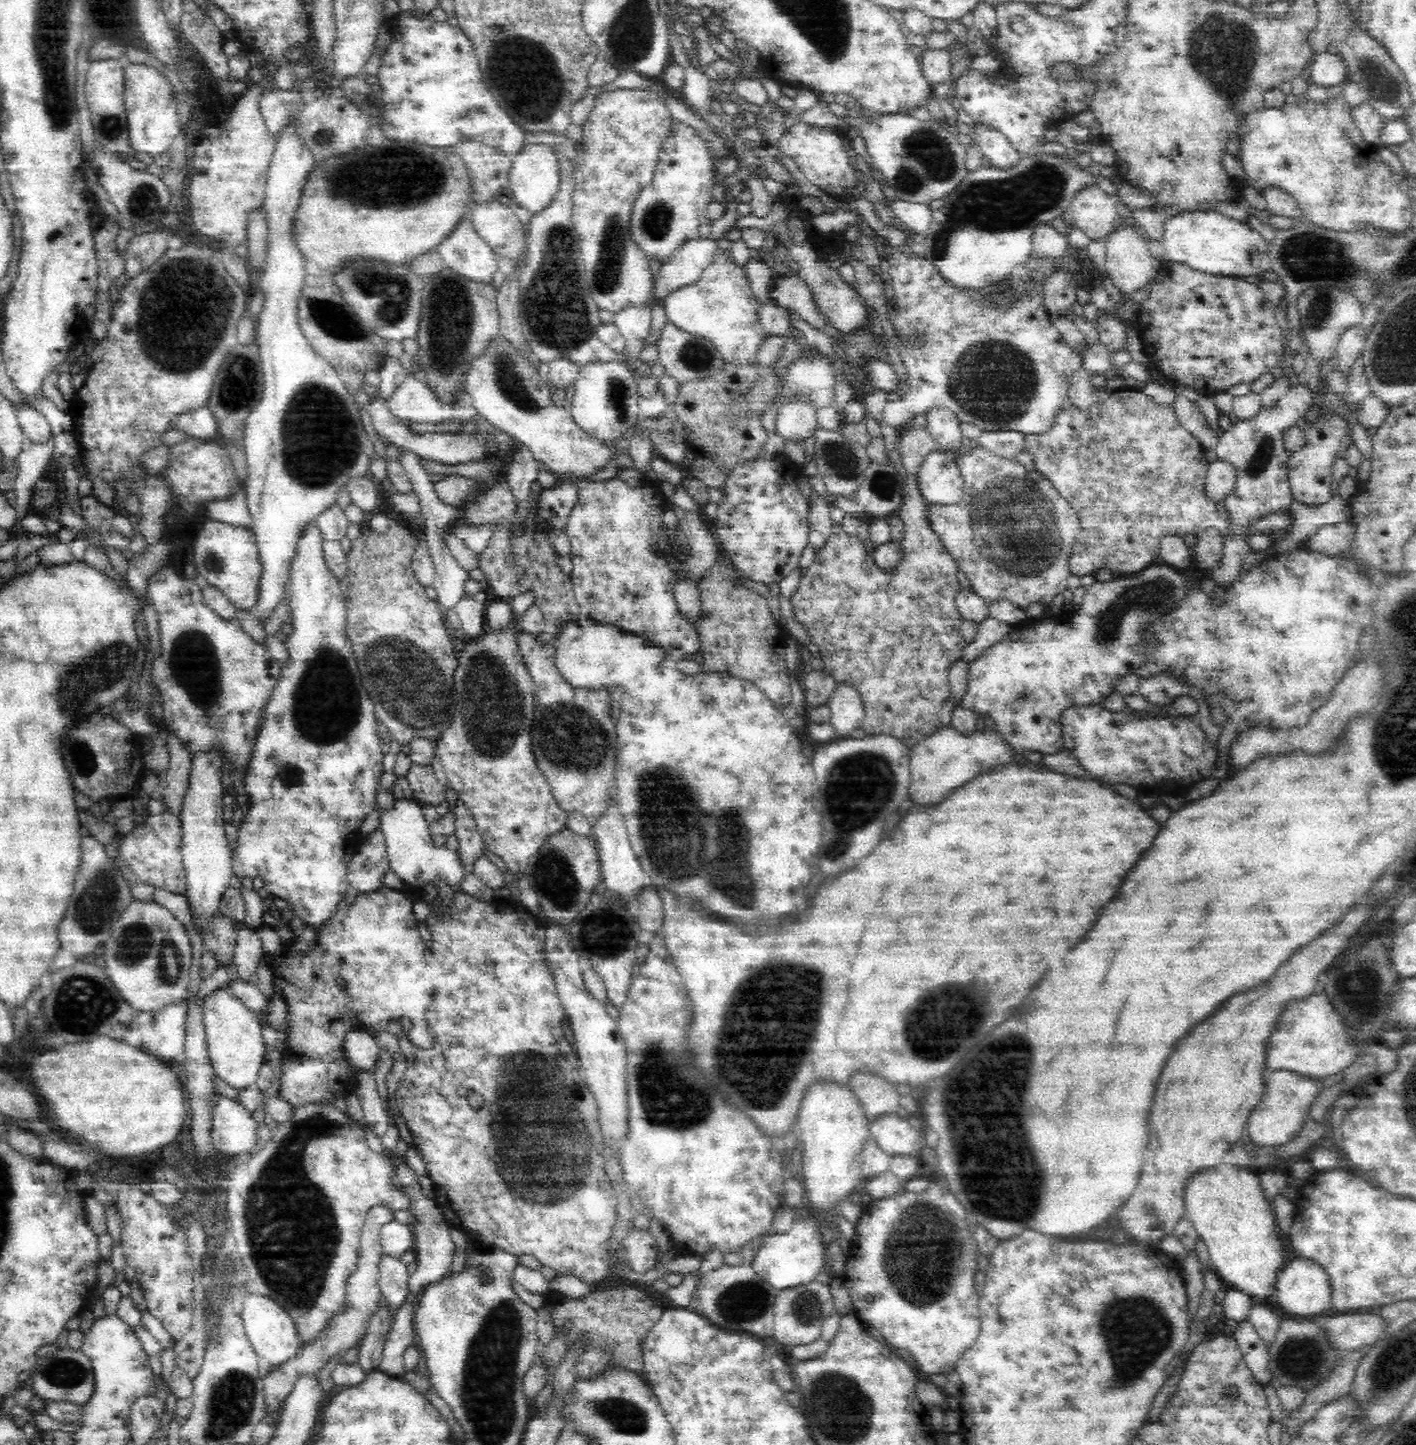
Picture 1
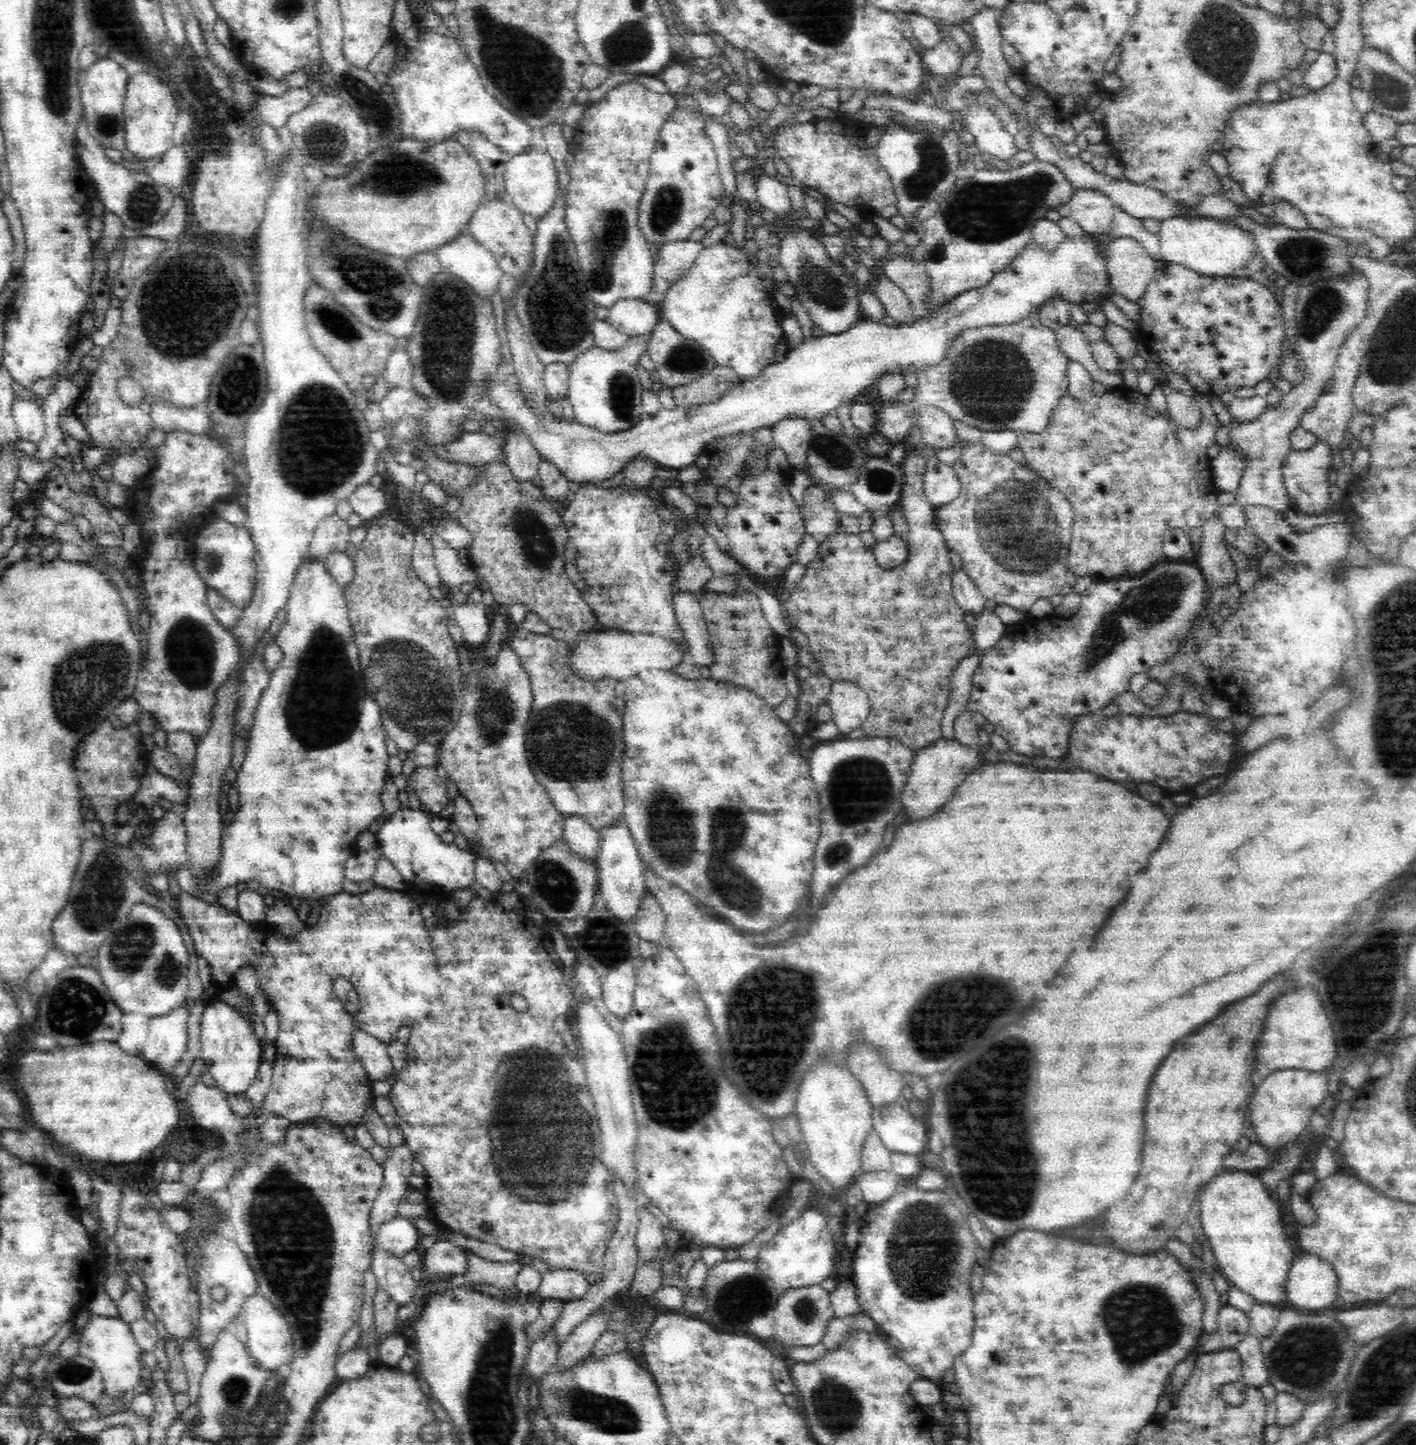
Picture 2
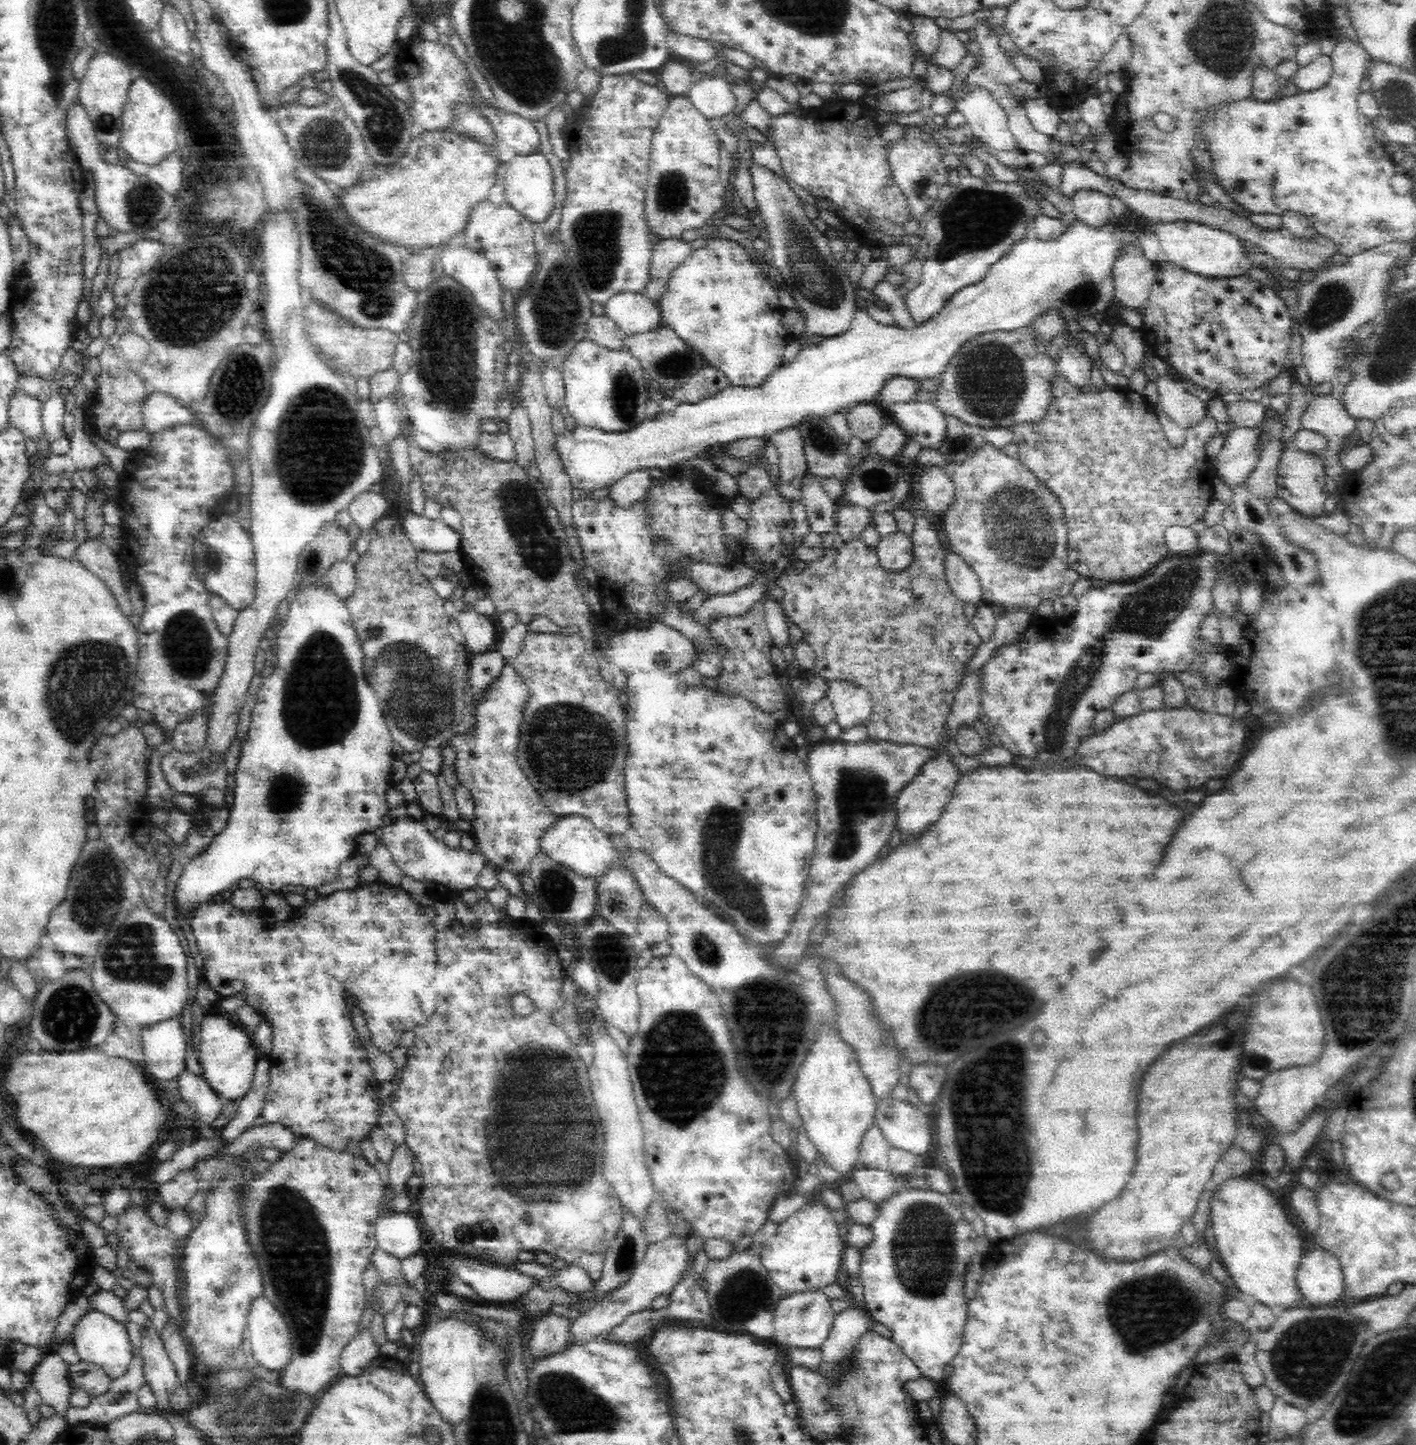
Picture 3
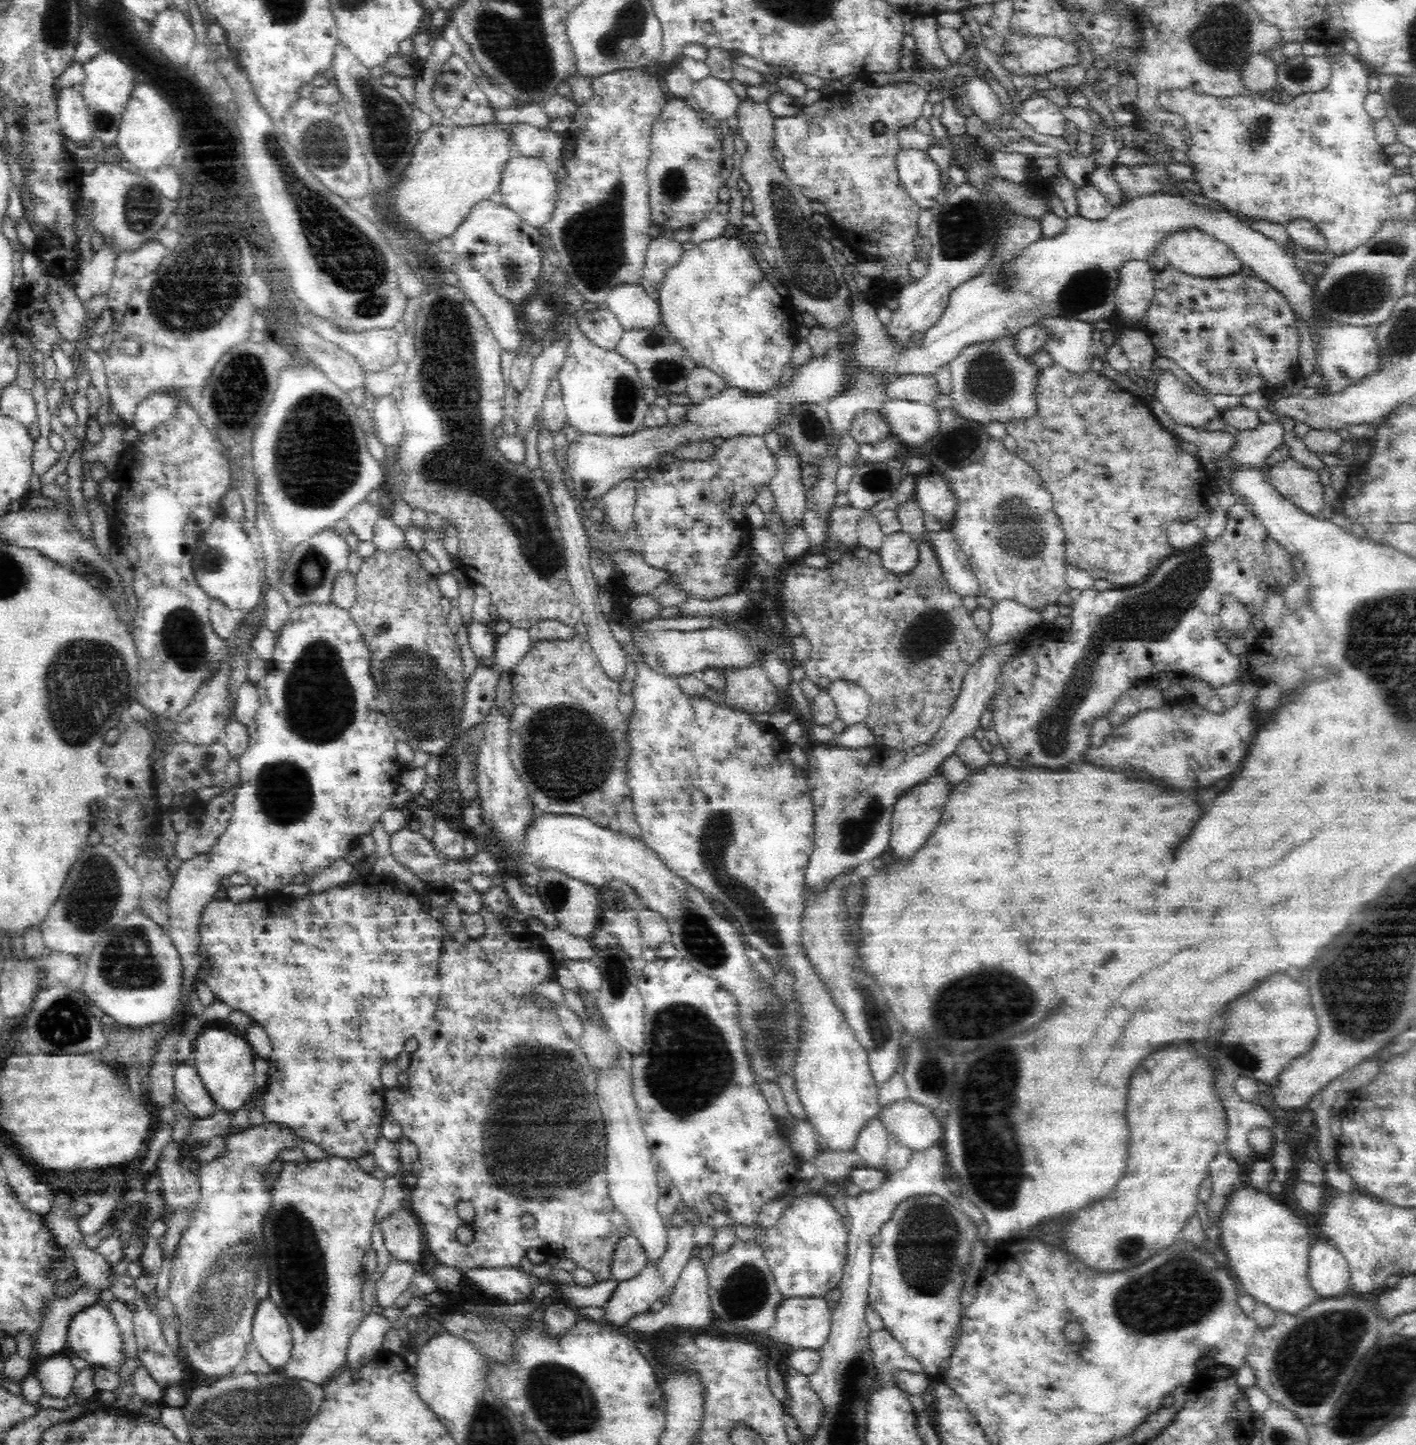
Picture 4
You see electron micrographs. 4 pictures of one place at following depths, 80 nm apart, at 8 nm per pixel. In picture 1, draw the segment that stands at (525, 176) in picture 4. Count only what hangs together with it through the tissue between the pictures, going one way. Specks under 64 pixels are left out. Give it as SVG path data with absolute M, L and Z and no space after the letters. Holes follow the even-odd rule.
M529 143L513 156L505 176L505 186L510 191L511 203L526 208L533 215L538 215L548 208L558 192L559 176L556 156L544 143Z

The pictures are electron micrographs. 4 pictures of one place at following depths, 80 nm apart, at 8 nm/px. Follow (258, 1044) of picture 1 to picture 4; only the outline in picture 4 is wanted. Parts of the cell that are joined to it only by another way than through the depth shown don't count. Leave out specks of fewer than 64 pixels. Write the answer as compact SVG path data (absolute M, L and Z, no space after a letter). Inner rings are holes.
M204 1028L194 1040L192 1046L192 1064L199 1075L206 1094L210 1095L210 1102L219 1114L236 1114L244 1108L256 1086L255 1071L252 1063L252 1049L244 1039L222 1028Z

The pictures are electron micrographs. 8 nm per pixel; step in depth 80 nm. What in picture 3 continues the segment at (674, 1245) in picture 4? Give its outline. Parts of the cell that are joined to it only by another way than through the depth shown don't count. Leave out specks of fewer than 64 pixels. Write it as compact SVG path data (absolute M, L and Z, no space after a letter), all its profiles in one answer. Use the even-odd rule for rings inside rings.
M670 1233L666 1238L648 1244L647 1253L640 1266L626 1282L606 1291L603 1297L572 1322L571 1338L588 1338L594 1332L610 1332L631 1314L649 1309L657 1296L669 1295L688 1266L688 1236Z

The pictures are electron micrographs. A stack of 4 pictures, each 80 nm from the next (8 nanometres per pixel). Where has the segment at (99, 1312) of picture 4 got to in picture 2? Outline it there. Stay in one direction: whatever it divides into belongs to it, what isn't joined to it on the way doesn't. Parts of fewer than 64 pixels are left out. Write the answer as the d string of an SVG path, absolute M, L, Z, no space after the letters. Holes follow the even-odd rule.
M91 1313L88 1322L82 1328L76 1328L75 1331L78 1333L79 1355L95 1362L102 1371L105 1392L116 1390L120 1386L130 1388L136 1384L138 1376L141 1373L144 1374L145 1368L138 1365L138 1361L136 1361L141 1348L134 1341L130 1326L123 1319Z

